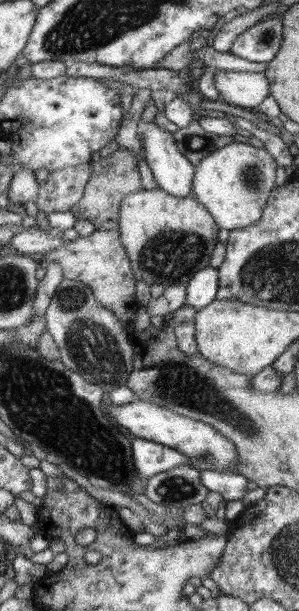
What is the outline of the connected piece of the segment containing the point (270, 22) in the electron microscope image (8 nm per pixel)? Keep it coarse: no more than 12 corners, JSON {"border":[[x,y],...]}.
{"border":[[266,17],[237,36],[230,53],[275,59],[282,21]]}

